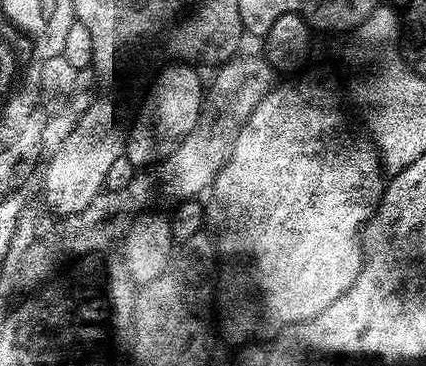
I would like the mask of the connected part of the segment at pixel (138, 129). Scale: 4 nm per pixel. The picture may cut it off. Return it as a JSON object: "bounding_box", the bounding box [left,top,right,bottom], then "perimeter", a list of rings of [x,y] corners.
{"bounding_box":[124,64,203,168],"perimeter":[[[189,64],[166,66],[169,66],[166,70],[156,71],[157,79],[141,106],[141,115],[134,126],[132,123],[125,139],[124,157],[134,168],[148,167],[162,156],[170,154],[203,118],[203,82],[201,86],[200,76],[193,71],[196,69]]]}

